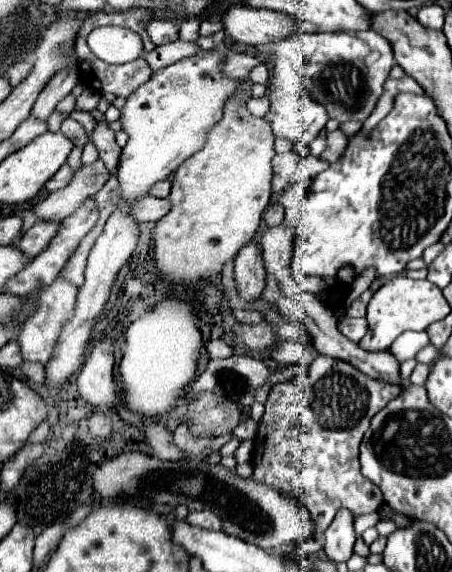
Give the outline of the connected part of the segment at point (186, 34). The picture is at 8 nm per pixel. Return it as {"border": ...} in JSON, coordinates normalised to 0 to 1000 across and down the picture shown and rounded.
{"border":[[[407,31],[407,38],[398,38],[398,70],[438,70],[438,49],[442,49],[442,31]]]}

